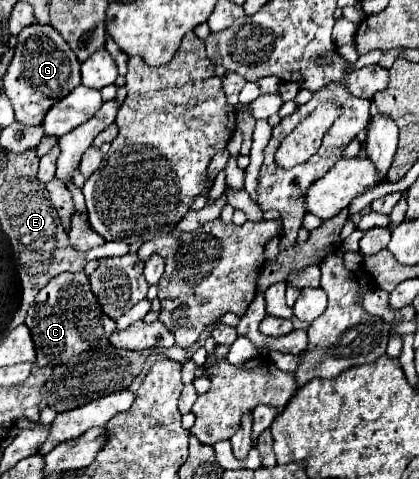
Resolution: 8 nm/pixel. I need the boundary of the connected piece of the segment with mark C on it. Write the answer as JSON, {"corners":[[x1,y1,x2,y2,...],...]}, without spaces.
{"corners":[[64,272,52,278,28,308,26,326,32,332,40,366,58,366,84,350,104,346,108,344,108,336,116,330,116,322,102,312,84,272]]}

